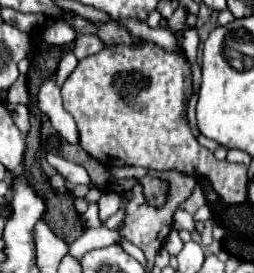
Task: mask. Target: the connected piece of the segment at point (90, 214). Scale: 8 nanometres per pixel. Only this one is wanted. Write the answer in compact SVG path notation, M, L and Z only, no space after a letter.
M88 203L88 209L84 211L84 215L80 215L80 219L82 219L82 225L84 227L98 227L100 225L100 219L98 219L96 203Z

